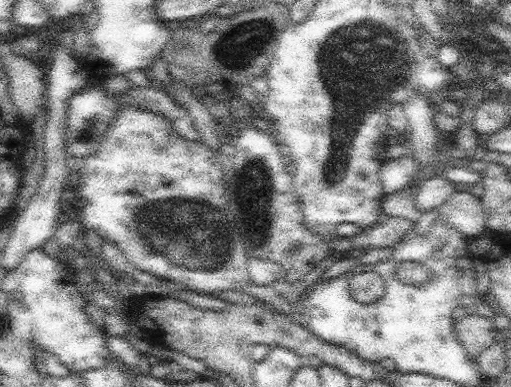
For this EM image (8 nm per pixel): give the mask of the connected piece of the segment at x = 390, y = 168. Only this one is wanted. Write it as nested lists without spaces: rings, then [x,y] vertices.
[[[407,153],[406,155],[390,159],[381,165],[380,179],[383,190],[390,195],[407,186],[415,175],[417,161]]]

